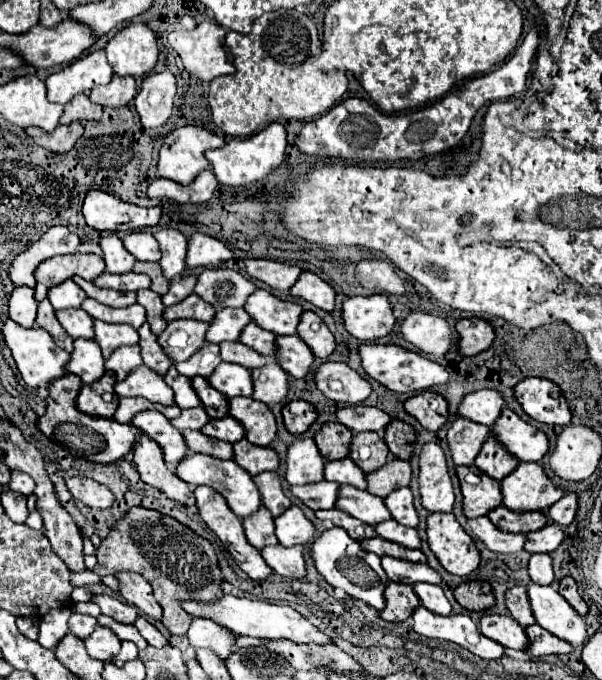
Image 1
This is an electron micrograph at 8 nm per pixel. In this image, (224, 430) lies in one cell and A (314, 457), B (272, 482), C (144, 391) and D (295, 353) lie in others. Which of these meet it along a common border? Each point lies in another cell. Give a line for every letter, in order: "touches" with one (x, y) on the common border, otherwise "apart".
A: apart
B: apart
C: apart
D: apart

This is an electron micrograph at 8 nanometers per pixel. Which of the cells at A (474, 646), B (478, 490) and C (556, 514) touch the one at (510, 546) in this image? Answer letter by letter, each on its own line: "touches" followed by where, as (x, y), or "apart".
A: apart
B: touches (477, 516)
C: apart

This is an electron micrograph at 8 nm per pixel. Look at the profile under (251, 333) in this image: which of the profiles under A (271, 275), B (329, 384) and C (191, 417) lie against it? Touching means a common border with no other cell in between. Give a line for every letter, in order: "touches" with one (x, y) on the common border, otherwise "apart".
A: apart
B: apart
C: apart

